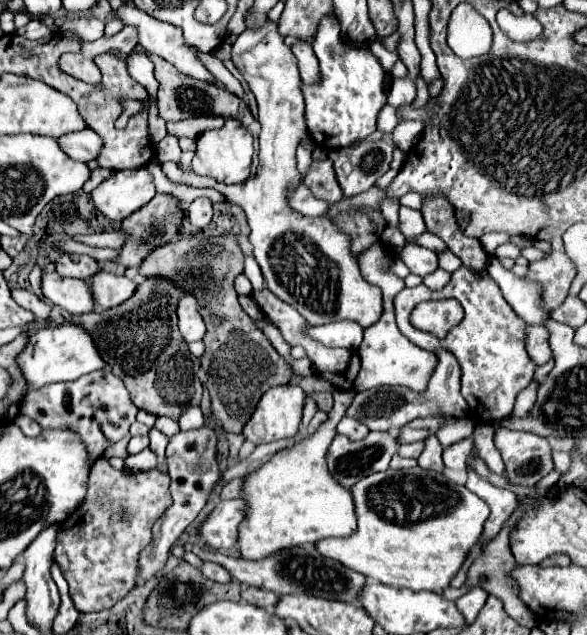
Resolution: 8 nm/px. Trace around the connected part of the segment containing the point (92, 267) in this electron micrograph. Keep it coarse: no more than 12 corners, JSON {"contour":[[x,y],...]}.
{"contour":[[64,253],[54,261],[62,277],[90,279],[100,271],[88,255]]}

